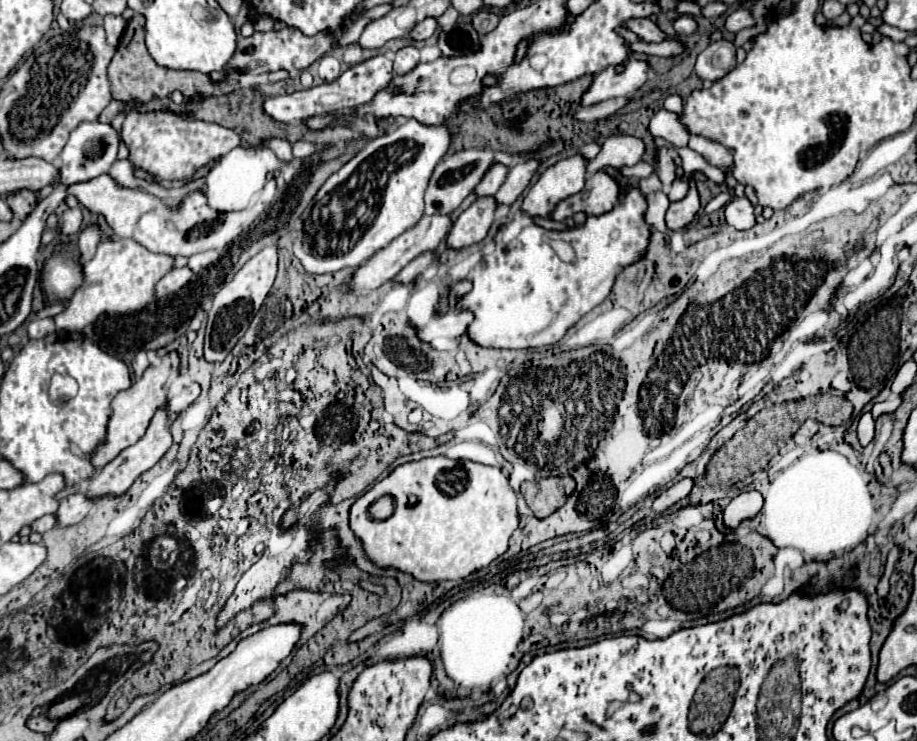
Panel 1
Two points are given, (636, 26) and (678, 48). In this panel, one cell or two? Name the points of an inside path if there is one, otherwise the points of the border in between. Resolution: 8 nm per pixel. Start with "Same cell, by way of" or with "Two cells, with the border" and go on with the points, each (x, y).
Two cells, with the border (640, 41), (645, 41), (648, 43), (660, 43), (660, 41), (663, 41), (669, 34)

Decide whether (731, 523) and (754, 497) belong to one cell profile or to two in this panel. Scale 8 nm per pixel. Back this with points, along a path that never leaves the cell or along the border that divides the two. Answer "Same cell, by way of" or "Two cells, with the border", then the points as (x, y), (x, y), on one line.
Same cell, by way of (740, 510)

